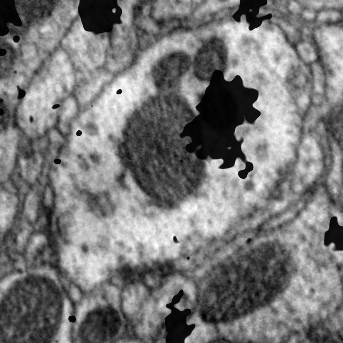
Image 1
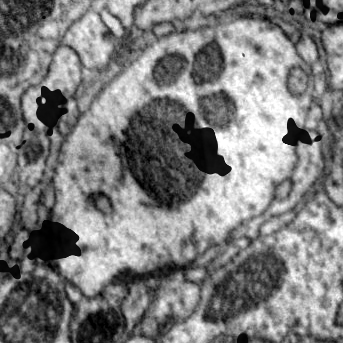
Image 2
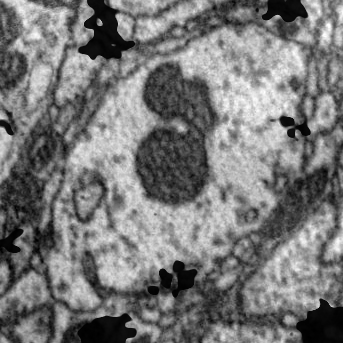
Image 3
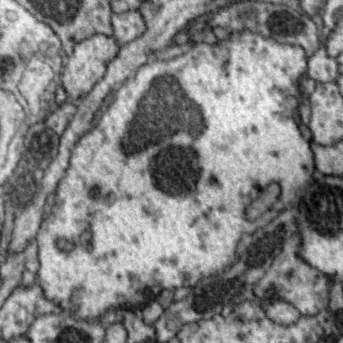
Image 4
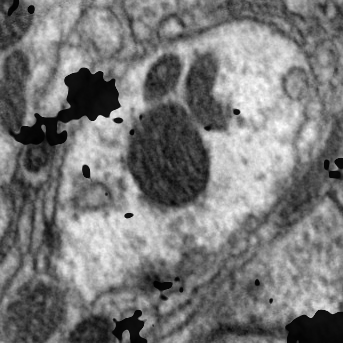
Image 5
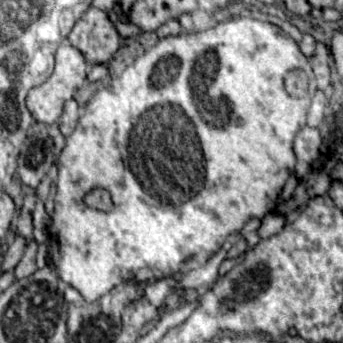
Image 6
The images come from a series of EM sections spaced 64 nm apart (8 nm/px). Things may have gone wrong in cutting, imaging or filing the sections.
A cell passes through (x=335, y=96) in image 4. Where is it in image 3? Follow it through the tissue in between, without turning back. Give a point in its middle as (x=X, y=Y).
(x=327, y=115)

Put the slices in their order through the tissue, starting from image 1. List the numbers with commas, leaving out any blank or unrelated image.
1, 2, 6, 5, 3, 4

